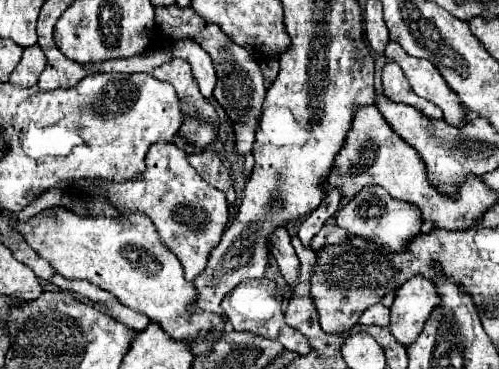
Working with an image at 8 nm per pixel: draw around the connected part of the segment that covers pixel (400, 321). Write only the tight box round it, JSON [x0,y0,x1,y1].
[391,276,441,348]

